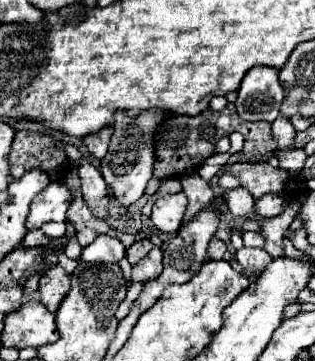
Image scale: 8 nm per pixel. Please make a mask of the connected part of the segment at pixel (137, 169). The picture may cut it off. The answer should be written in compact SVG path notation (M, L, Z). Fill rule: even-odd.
M154 108L150 112L140 112L138 118L128 118L122 110L114 114L114 134L106 156L100 160L100 172L122 206L134 204L144 194L154 174L154 128L158 128L166 116L170 114Z

